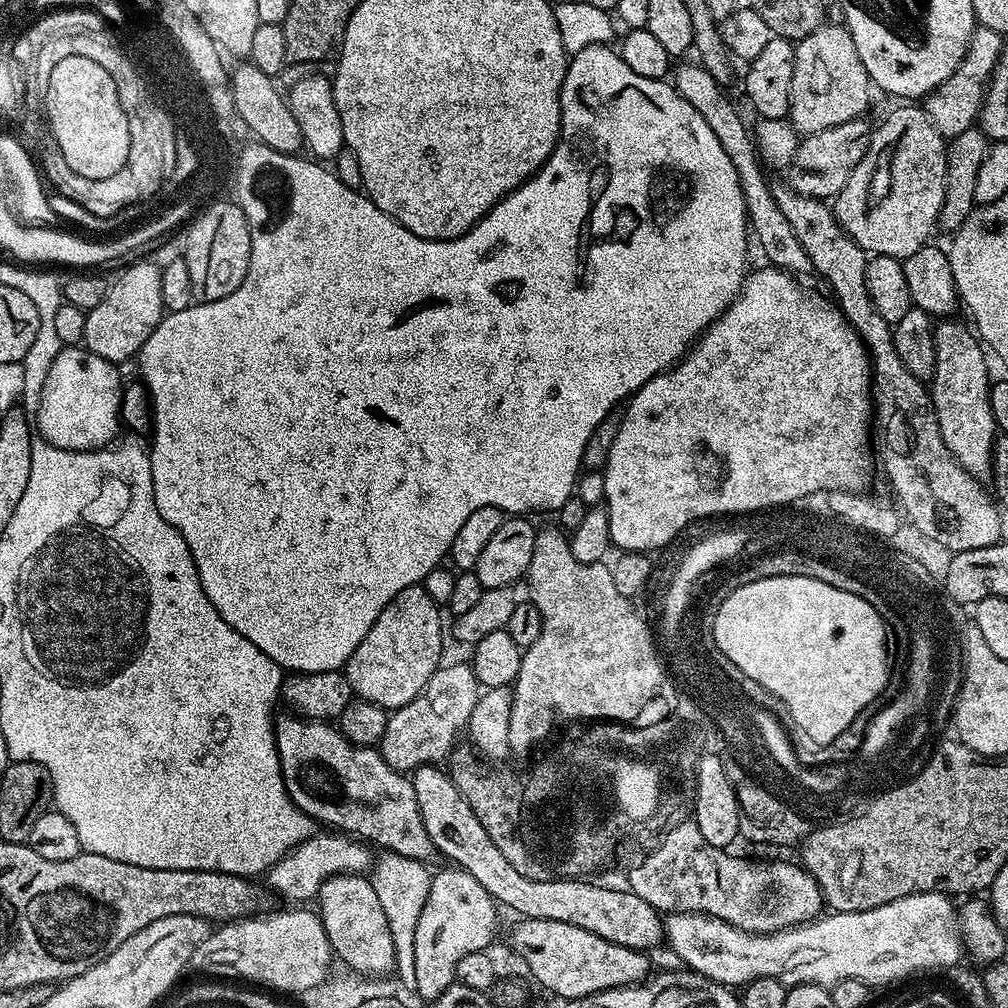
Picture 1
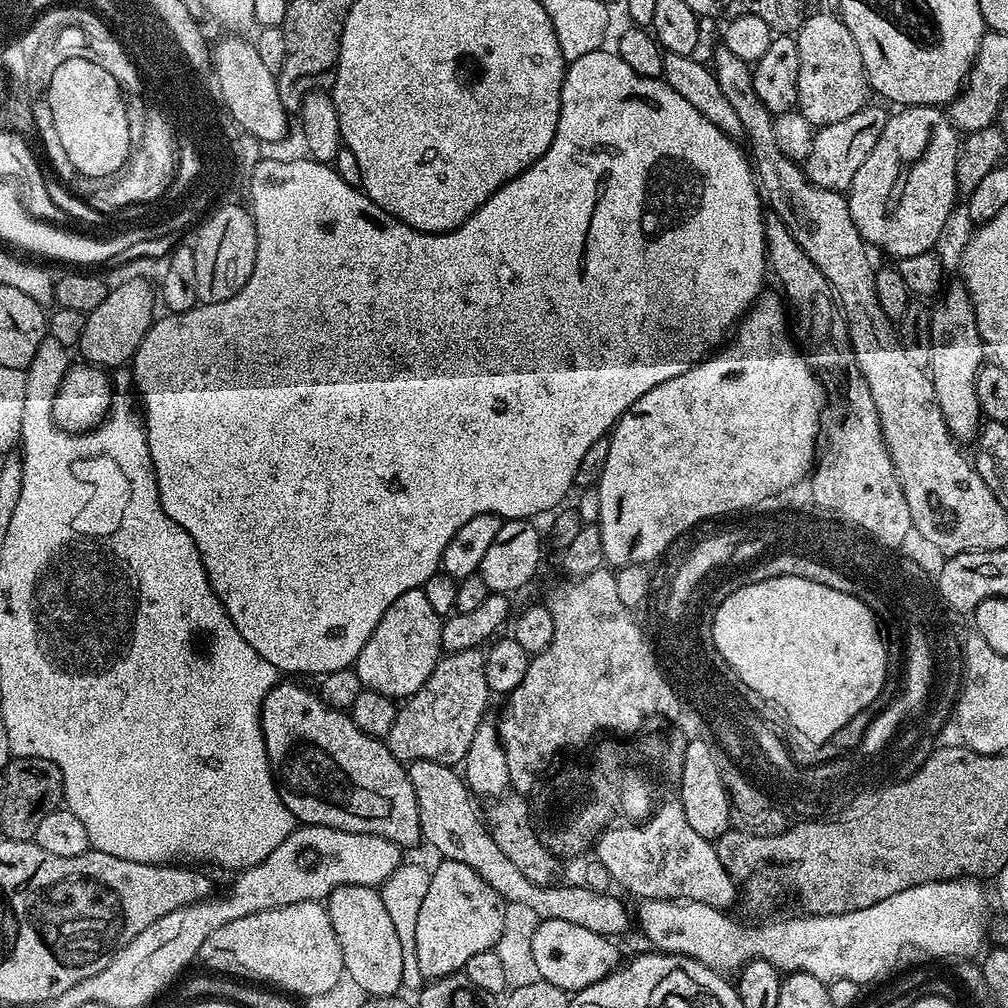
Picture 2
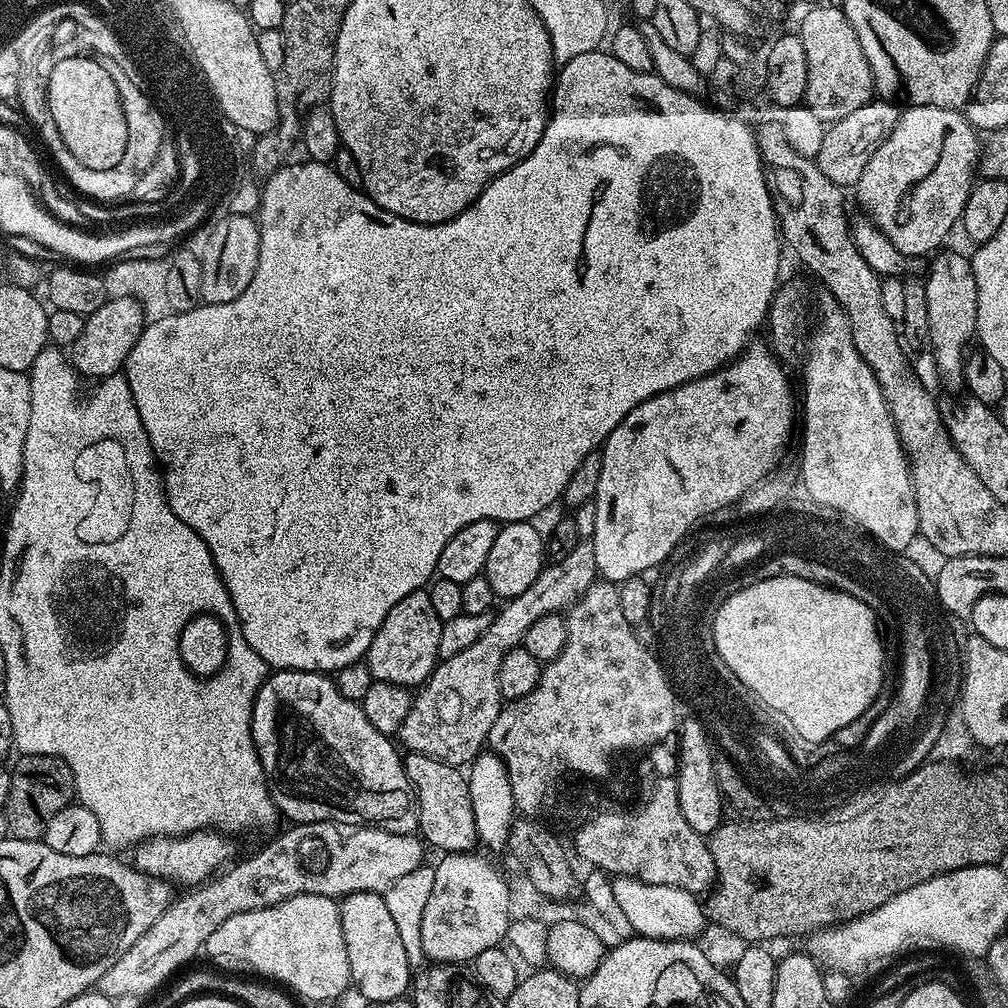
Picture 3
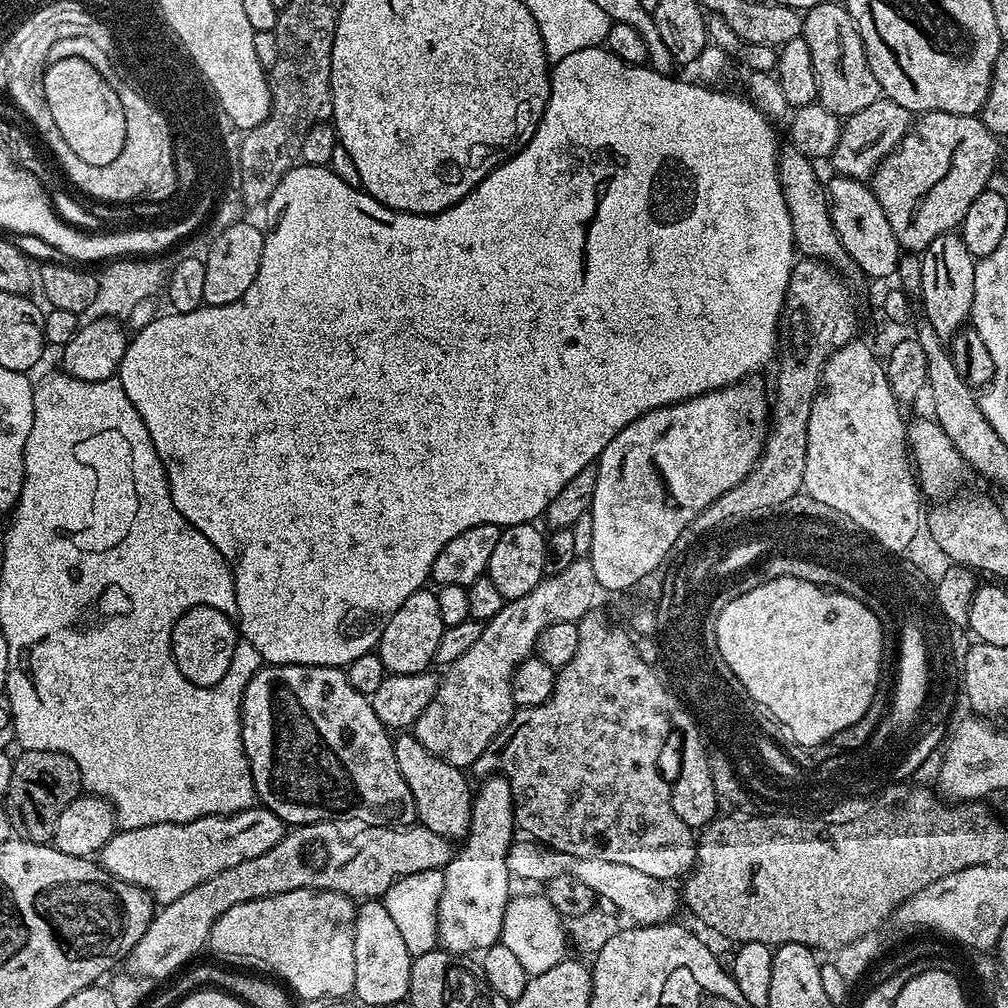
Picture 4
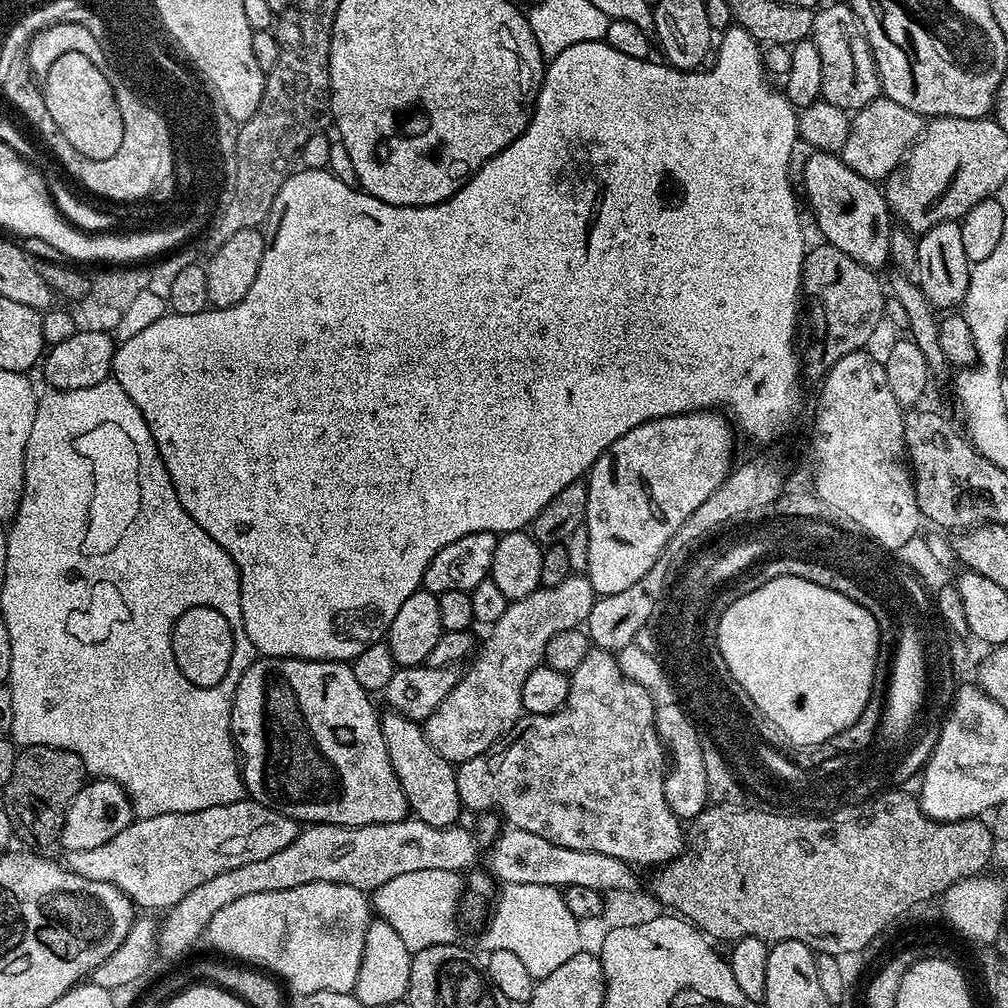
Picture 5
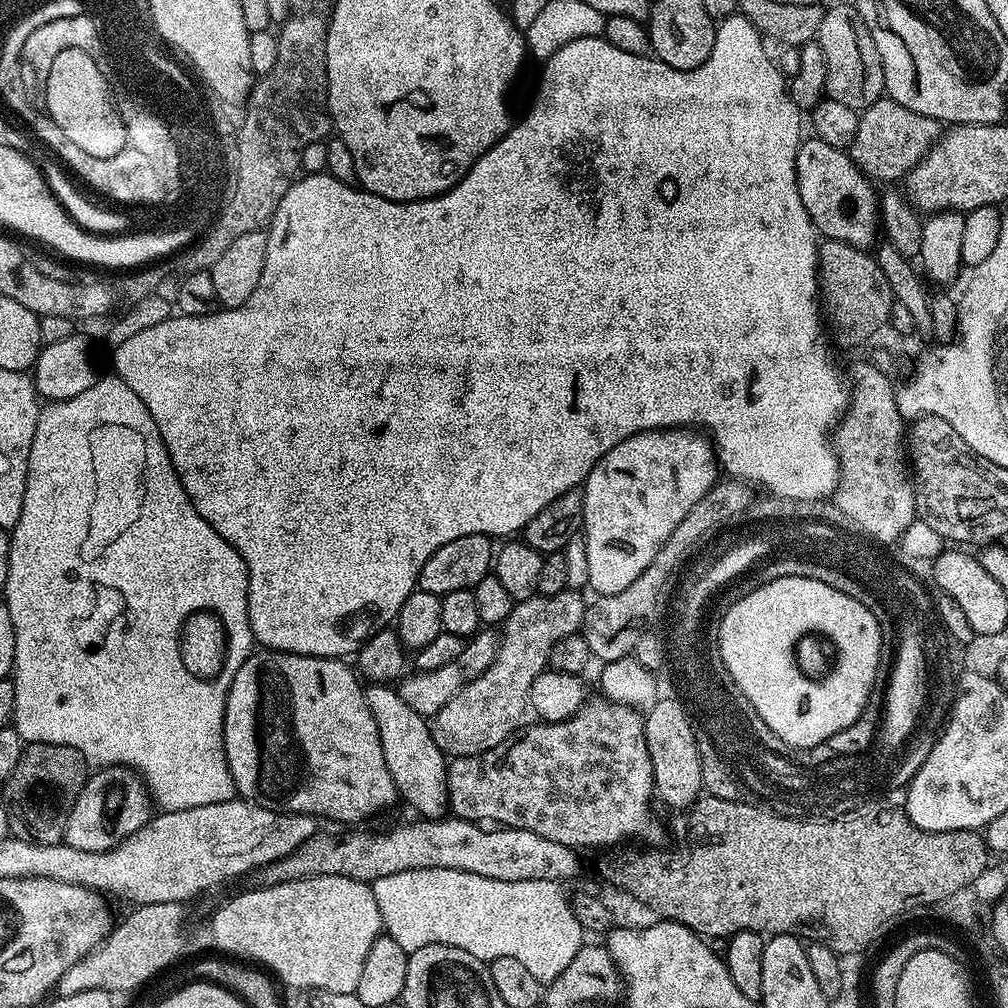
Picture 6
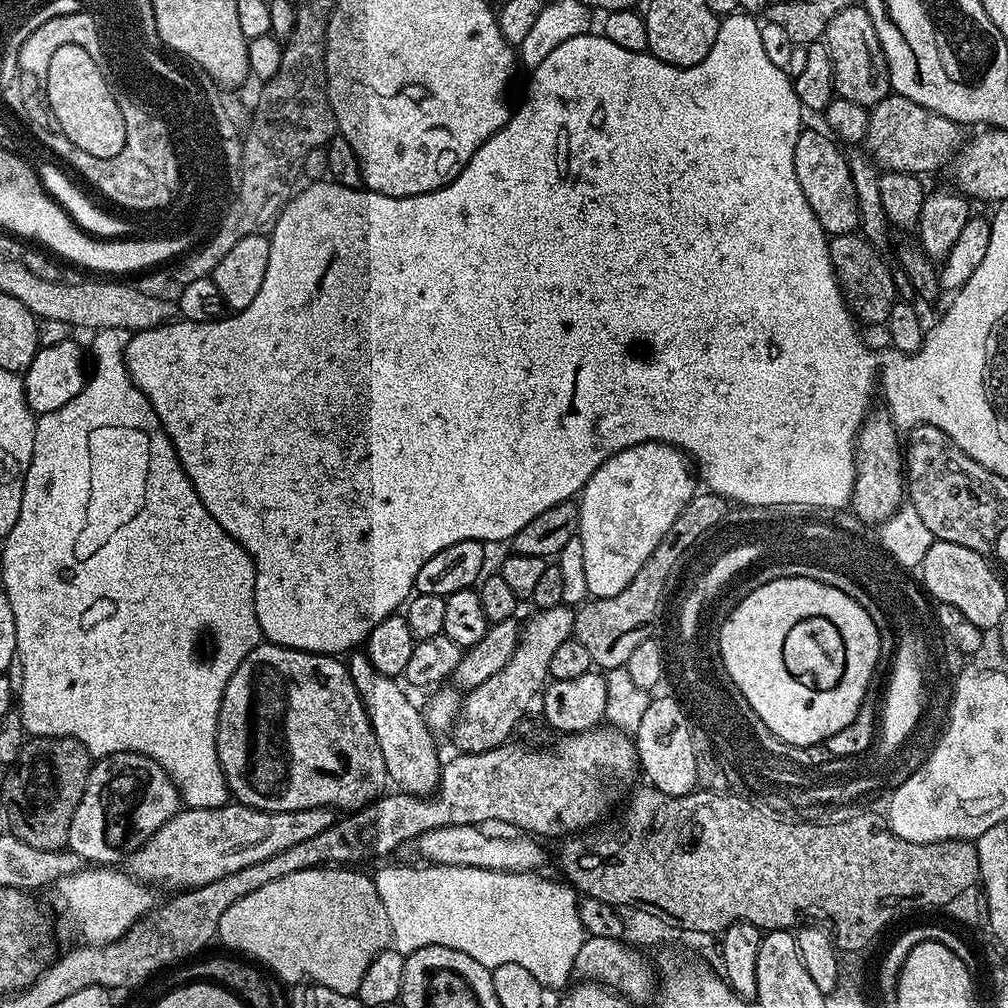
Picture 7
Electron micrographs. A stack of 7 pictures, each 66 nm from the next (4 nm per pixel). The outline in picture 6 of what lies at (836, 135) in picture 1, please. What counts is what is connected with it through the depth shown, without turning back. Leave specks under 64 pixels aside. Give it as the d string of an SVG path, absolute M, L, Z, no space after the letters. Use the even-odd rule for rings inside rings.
M887 98L875 100L869 108L859 113L859 117L858 130L854 134L850 155L857 168L873 182L903 181L908 171L922 157L928 155L933 144L942 135L941 125L937 121L930 119L929 116L914 114L914 110L906 110L906 106Z

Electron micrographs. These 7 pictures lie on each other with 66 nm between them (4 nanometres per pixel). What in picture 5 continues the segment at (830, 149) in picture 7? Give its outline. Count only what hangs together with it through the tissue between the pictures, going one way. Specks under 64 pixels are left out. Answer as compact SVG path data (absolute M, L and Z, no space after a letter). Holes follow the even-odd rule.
M813 151L804 160L804 192L816 219L816 228L827 243L838 246L842 254L850 254L854 262L880 270L889 263L890 238L894 220L881 185L874 180L854 174L850 166L831 152Z

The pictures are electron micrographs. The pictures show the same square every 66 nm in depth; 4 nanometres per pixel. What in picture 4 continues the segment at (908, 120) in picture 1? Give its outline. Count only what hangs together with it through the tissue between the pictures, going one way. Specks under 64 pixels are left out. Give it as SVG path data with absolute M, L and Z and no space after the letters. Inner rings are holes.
M926 112L913 123L904 135L904 141L877 166L876 173L870 178L872 193L878 198L878 206L882 206L882 214L886 214L886 222L890 222L890 230L894 238L898 238L901 249L923 253L938 234L946 234L963 225L970 202L991 185L988 183L1000 160L1000 144L1001 141L984 125L979 115Z

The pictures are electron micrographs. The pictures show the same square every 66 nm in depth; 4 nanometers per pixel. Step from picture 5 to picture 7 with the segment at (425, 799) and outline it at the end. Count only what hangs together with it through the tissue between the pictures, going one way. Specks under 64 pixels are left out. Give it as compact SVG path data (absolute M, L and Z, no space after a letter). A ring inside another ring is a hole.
M349 655L346 667L370 718L374 738L378 738L378 746L382 746L389 781L396 784L399 791L411 796L432 795L440 785L442 756L436 753L435 737L428 729L425 713L421 709L419 712L415 702L404 693L405 685L399 679L378 674L367 655Z

